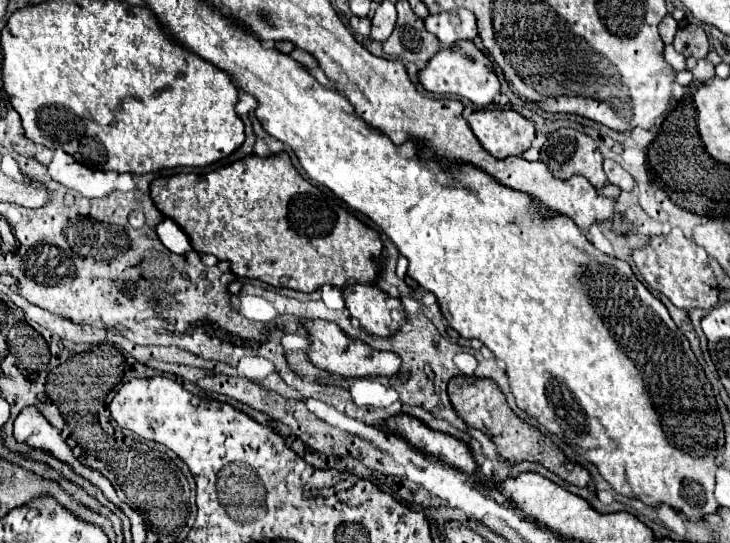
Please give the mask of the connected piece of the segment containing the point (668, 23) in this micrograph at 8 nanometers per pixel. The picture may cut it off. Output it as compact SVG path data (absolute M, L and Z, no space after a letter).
M666 14L664 20L660 22L660 36L662 36L664 44L672 44L674 34L676 34L676 28L678 28L678 22L670 14Z

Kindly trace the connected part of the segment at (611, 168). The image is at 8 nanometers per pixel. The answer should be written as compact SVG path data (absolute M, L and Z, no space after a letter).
M606 158L606 160L604 160L604 172L606 172L610 184L620 186L622 190L632 190L632 188L634 188L634 178L632 178L616 160Z

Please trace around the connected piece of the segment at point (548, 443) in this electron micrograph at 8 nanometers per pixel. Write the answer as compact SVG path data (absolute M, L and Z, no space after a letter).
M456 376L448 382L448 396L450 396L452 408L464 420L464 424L484 432L496 444L498 456L504 458L506 462L510 462L512 466L518 462L536 462L536 464L546 466L550 472L554 472L556 476L560 476L562 480L574 484L574 486L584 488L592 482L592 476L586 468L582 468L578 464L570 464L564 458L564 454L560 450L556 450L552 440L548 440L538 428L522 422L510 410L510 406L506 404L506 396L498 390L498 386L492 380L474 378L474 376Z

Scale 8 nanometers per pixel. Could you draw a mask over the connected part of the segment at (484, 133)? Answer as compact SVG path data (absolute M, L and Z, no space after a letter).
M476 110L468 124L494 158L522 156L534 140L534 124L514 110Z

